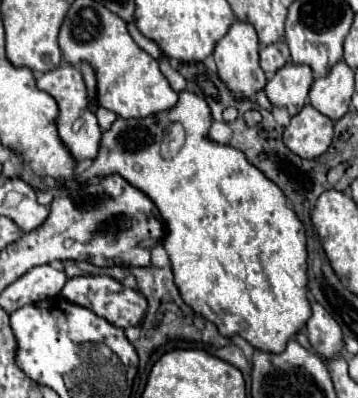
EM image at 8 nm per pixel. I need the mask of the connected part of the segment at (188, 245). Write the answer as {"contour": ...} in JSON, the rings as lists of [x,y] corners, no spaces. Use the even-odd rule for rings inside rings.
{"contour":[[[191,91],[179,93],[177,105],[169,111],[139,119],[117,117],[103,133],[95,161],[89,169],[79,173],[77,179],[81,183],[91,183],[107,175],[121,175],[129,185],[143,191],[157,205],[165,223],[163,247],[171,259],[175,285],[183,301],[195,313],[215,323],[221,335],[241,335],[257,349],[281,353],[287,341],[311,317],[311,305],[307,299],[305,229],[295,211],[287,205],[281,189],[255,165],[251,165],[239,149],[231,145],[217,145],[209,139],[211,123],[213,117],[205,97]],[[173,121],[183,123],[187,139],[175,157],[163,159],[159,151],[161,135]]]}

